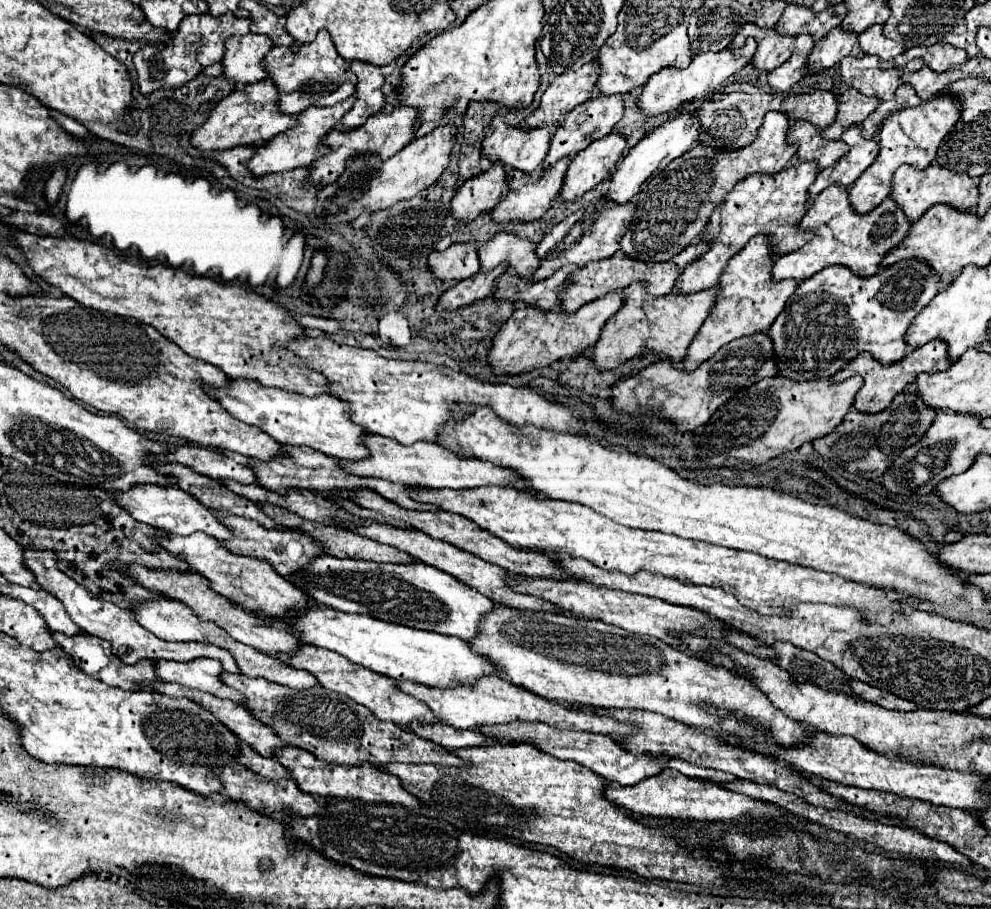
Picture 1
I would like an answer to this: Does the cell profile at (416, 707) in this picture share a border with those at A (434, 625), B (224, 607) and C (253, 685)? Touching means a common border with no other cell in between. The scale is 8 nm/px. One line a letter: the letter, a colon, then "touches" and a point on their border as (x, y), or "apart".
A: apart
B: touches (294, 654)
C: touches (363, 705)

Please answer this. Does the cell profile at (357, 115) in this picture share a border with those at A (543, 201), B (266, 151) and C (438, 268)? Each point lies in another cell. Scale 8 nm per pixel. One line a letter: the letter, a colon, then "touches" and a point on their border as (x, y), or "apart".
A: apart
B: touches (348, 110)
C: apart

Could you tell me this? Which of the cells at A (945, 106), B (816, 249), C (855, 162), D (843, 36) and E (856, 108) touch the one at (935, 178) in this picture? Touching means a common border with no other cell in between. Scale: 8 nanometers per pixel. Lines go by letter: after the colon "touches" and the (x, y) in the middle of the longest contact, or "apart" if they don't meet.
A: touches (911, 166)
B: touches (901, 208)
C: apart
D: apart
E: apart

